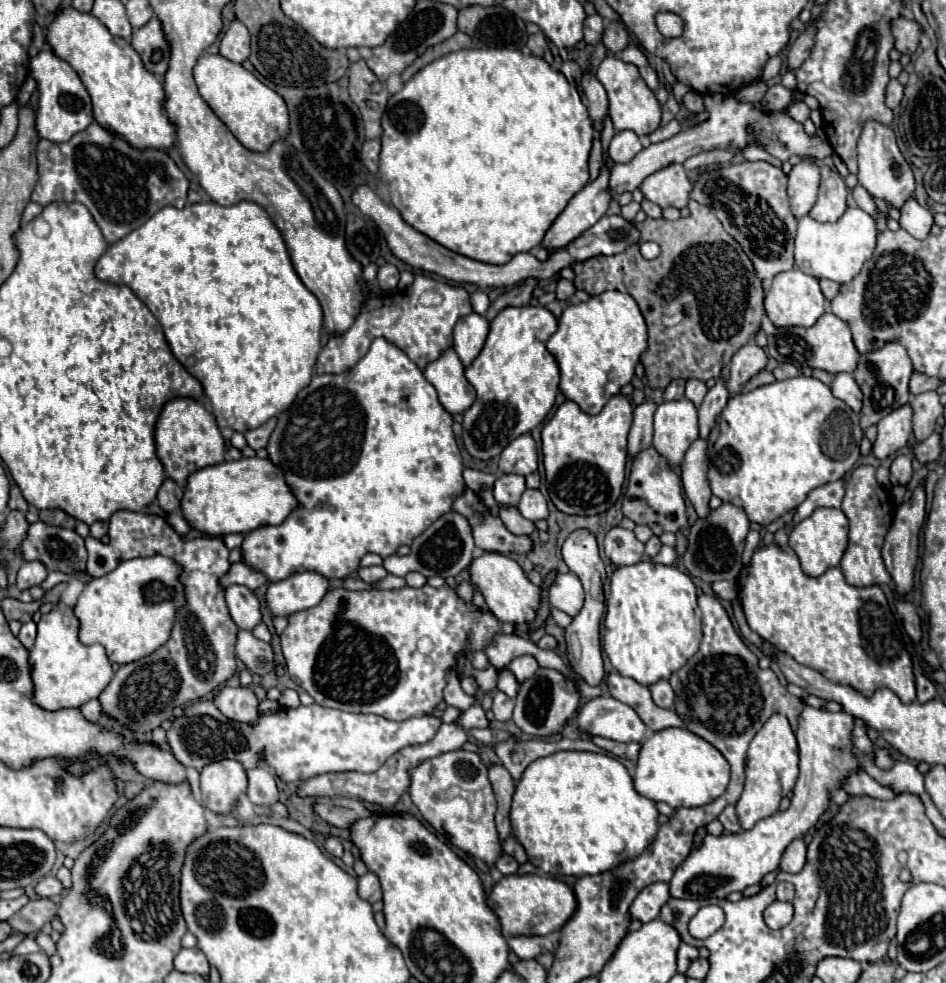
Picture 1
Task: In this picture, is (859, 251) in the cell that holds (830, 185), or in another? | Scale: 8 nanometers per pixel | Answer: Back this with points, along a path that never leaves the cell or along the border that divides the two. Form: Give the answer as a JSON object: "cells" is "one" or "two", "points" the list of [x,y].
{"cells":"two","points":[[809,215],[813,220],[817,220],[817,222],[836,222],[849,206]]}

